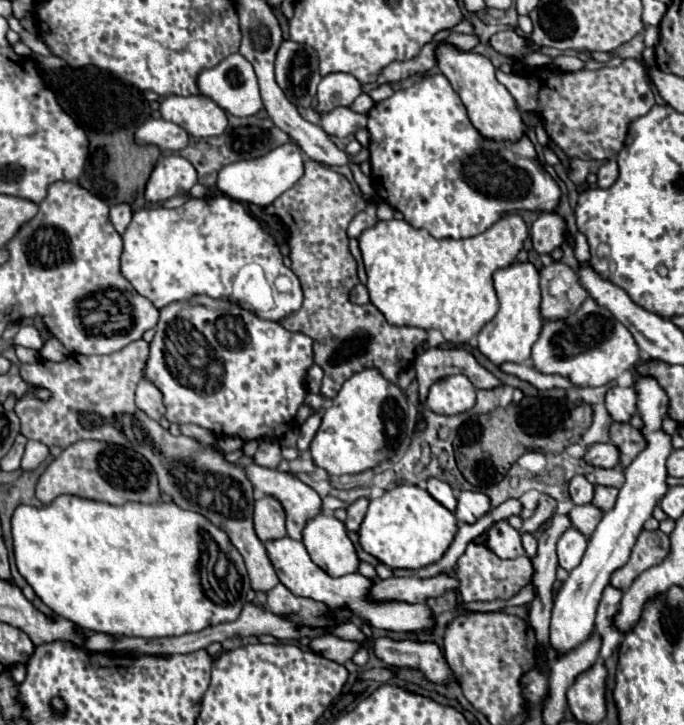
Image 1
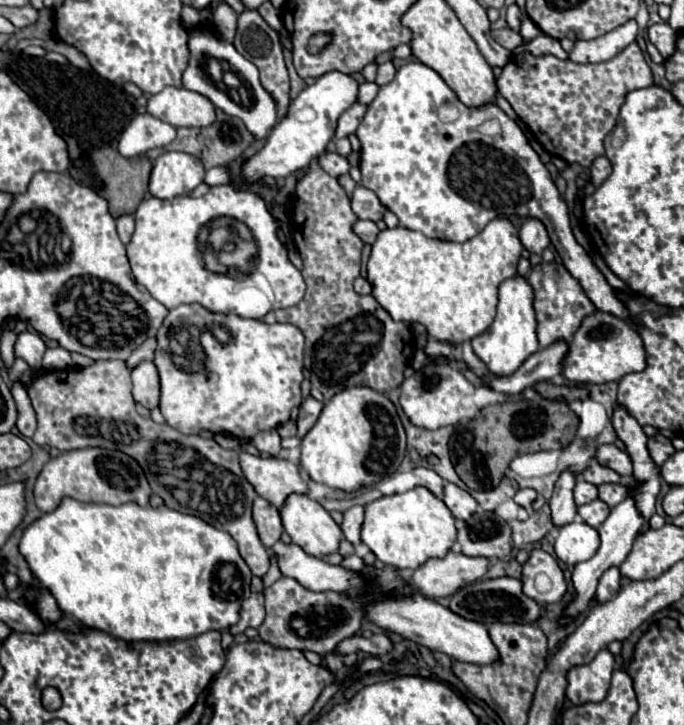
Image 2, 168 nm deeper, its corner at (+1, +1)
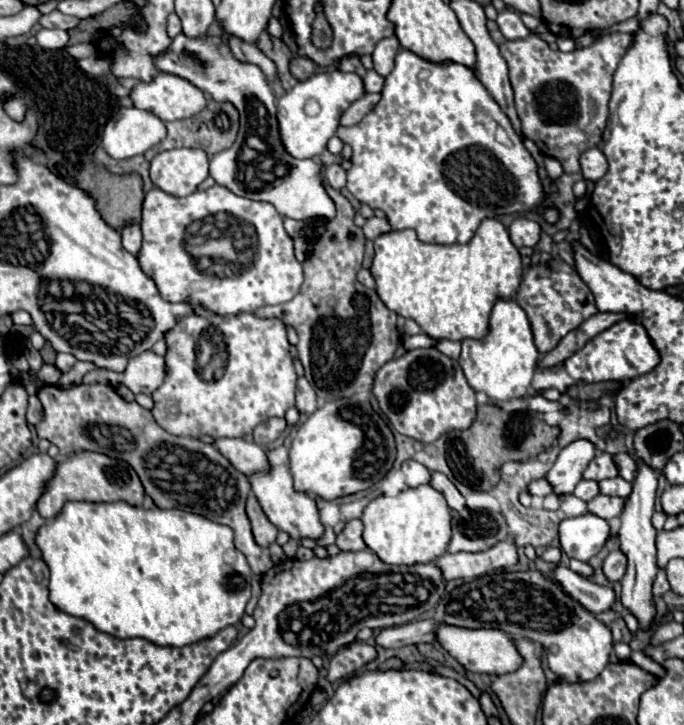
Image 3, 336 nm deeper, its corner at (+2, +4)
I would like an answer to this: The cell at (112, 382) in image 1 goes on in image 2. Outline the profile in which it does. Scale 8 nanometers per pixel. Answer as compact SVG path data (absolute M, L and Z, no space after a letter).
M99 359L89 367L43 371L37 375L33 383L25 385L37 413L33 441L41 447L57 447L59 451L103 447L131 455L143 467L153 493L163 497L167 507L191 513L227 531L235 539L251 573L263 577L271 563L251 519L251 505L257 493L241 471L239 453L219 447L213 439L181 435L181 431L169 425L143 419L131 397L131 371L123 359Z

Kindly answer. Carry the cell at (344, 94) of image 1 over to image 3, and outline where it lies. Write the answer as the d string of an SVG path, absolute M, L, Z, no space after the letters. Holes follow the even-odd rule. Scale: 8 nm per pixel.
M328 70L328 72L314 74L304 82L298 82L290 92L286 92L282 98L278 98L280 138L282 138L282 144L286 146L288 154L294 158L320 156L326 148L326 142L336 134L342 112L364 94L366 94L366 90L364 90L362 78L352 72ZM312 118L318 118L318 124Z

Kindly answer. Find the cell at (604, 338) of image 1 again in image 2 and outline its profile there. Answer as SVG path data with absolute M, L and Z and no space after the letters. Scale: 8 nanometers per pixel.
M595 311L587 315L581 327L567 339L569 355L565 355L565 363L561 363L561 373L565 379L573 383L601 385L609 381L619 381L627 373L645 369L645 349L639 333L623 319Z

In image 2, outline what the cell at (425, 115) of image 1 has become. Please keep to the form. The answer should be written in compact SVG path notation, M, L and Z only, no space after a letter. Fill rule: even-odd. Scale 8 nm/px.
M417 61L405 63L397 71L395 79L383 85L377 97L367 107L367 113L357 129L357 137L361 141L361 183L377 193L381 203L397 215L401 227L421 231L425 237L463 243L483 231L483 227L497 217L535 217L547 227L551 243L559 251L567 271L581 283L581 289L591 299L591 303L599 311L607 311L623 321L631 321L629 315L625 315L625 307L621 307L621 299L613 295L615 289L607 283L599 267L573 237L567 205L561 199L547 167L529 145L521 127L513 119L509 119L497 105L469 109L431 67ZM489 119L497 119L501 123L499 137L489 137L477 131L479 125Z

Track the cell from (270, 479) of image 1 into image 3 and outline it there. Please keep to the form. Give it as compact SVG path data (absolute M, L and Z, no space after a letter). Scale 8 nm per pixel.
M214 438L218 452L242 474L250 476L252 472L268 470L268 460L264 448L258 444L246 442L244 438Z

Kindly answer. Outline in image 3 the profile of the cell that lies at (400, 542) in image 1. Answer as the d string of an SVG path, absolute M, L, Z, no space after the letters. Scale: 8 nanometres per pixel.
M422 484L416 488L408 488L398 496L378 496L374 498L361 517L364 524L364 542L366 546L380 556L386 564L426 564L434 562L446 552L450 542L450 524L452 514L450 508L432 486Z

